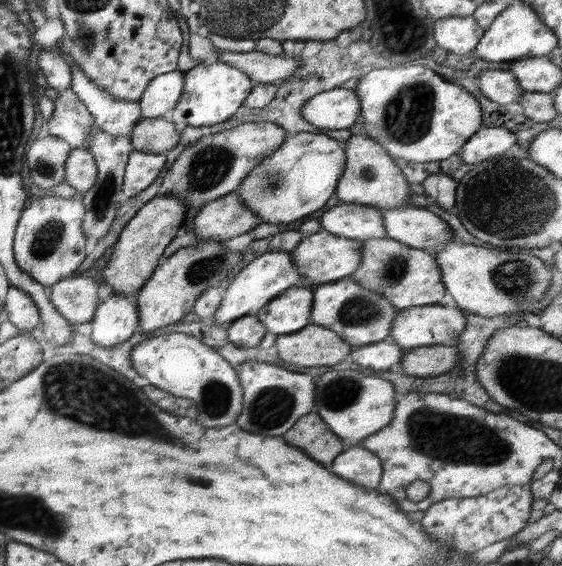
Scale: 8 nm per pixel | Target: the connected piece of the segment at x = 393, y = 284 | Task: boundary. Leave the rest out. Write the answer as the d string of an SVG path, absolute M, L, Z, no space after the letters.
M388 236L369 238L363 242L362 264L350 278L366 289L387 297L398 309L439 304L445 296L446 286L435 253L411 248Z

